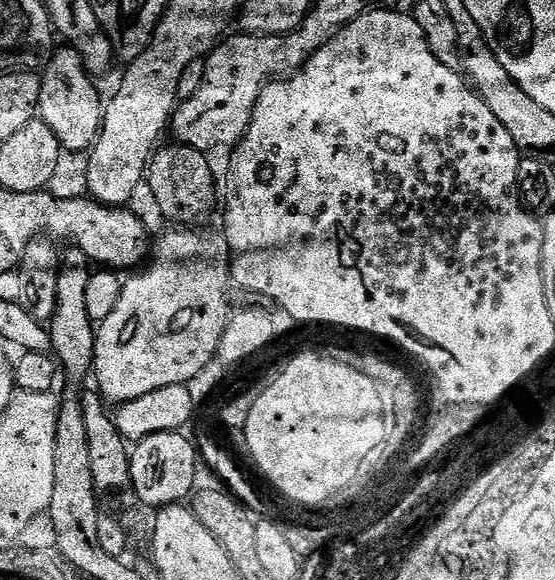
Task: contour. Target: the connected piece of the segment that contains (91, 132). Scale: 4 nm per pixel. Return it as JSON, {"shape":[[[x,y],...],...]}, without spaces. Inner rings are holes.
{"shape":[[[70,46],[62,47],[61,49],[58,47],[44,61],[43,69],[45,68],[45,72],[42,71],[40,73],[41,93],[39,94],[39,102],[37,103],[39,118],[44,124],[51,126],[55,138],[59,138],[61,147],[66,153],[81,151],[81,153],[84,153],[93,147],[93,141],[97,139],[97,133],[101,131],[101,125],[103,123],[103,96],[101,100],[96,86],[93,85],[93,82],[95,82],[94,77],[85,68],[85,63],[80,53]]]}

